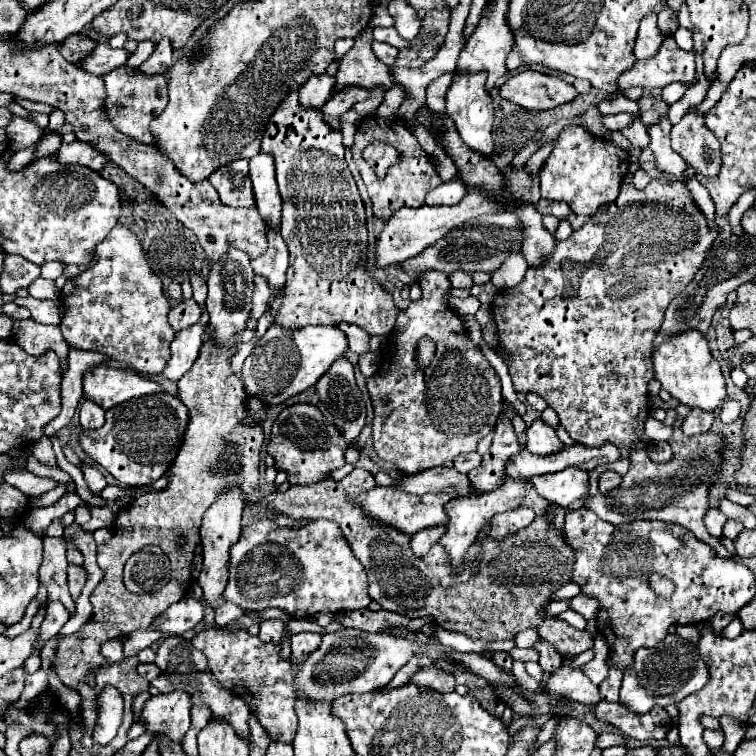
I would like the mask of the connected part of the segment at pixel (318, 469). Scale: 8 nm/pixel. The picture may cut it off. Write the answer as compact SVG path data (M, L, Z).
M309 404L285 408L273 424L267 452L275 458L275 468L289 474L289 484L315 484L325 480L329 472L345 464L347 442L341 432L325 420L325 416Z

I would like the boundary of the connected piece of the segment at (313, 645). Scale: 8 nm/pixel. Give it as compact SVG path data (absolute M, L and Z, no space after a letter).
M301 632L295 634L291 640L291 656L301 662L305 660L313 650L317 650L321 644L321 634L313 634L313 632Z

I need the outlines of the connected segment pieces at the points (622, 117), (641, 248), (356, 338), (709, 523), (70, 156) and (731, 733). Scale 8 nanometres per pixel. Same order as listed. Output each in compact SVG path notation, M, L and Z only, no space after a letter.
M621 112L621 114L613 114L613 116L605 116L603 124L609 130L623 130L623 128L627 128L627 124L633 124L635 118L637 116L629 114L629 112Z
M651 180L647 184L647 188L637 190L633 188L633 184L623 184L621 192L617 196L617 200L613 204L607 204L603 208L597 210L597 214L583 224L577 232L573 232L567 240L555 240L555 250L549 258L545 258L541 262L541 266L529 266L525 278L521 284L501 290L493 304L491 304L491 312L493 312L493 320L497 324L497 336L499 336L499 354L501 356L511 356L511 360L507 360L509 366L509 374L513 380L513 386L519 394L537 394L541 396L549 408L553 408L561 420L561 426L565 428L565 432L577 440L583 446L591 446L591 448L599 448L607 442L615 444L617 448L629 448L629 450L639 450L639 448L647 448L647 436L643 432L643 422L649 418L649 398L647 398L647 382L653 378L653 364L651 364L651 342L661 326L663 314L669 306L669 302L685 290L685 286L693 280L693 276L697 274L697 270L701 268L707 250L711 248L713 240L719 236L719 228L707 228L705 218L701 216L699 208L695 206L691 192L687 190L687 186L683 182L677 180Z
M337 324L337 328L347 336L349 350L353 350L355 354L369 352L369 334L365 330L361 330L359 326L353 326L353 324Z
M709 508L709 512L705 514L705 528L715 538L721 538L721 530L723 530L725 522L727 522L727 516L723 512L719 512L717 508Z
M75 140L71 144L61 144L55 158L61 166L87 166L97 172L103 168L103 164L107 160L95 146L79 142L79 140Z
M719 718L721 726L723 726L723 734L725 734L725 744L723 744L723 752L733 754L737 750L737 746L741 744L743 736L745 736L745 726L733 718Z

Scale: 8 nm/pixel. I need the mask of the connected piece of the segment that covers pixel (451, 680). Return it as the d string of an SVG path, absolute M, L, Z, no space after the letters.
M437 666L417 670L409 678L409 682L417 684L419 688L429 688L429 690L435 690L435 692L441 692L441 694L447 694L447 692L455 690L455 676L447 670L437 668Z

